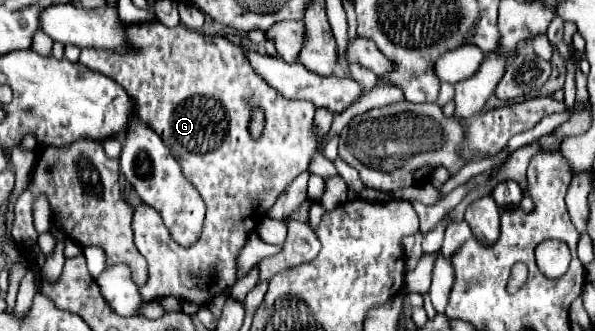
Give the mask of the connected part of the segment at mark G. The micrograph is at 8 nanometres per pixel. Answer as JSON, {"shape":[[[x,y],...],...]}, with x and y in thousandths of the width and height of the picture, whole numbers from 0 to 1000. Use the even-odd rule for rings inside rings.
{"shape":[[[274,69],[217,76],[217,88],[210,88],[210,109],[217,130],[227,130],[227,142],[240,142],[234,166],[187,166],[176,154],[136,148],[133,190],[193,239],[200,257],[210,263],[210,275],[227,311],[230,360],[254,378],[267,402],[267,414],[284,438],[287,462],[301,480],[311,535],[334,577],[346,622],[338,716],[321,746],[304,746],[287,722],[284,692],[274,680],[271,650],[257,625],[244,613],[227,625],[227,740],[250,795],[250,849],[244,867],[237,867],[237,891],[240,903],[291,891],[308,909],[348,921],[361,891],[392,867],[398,825],[398,764],[412,740],[415,710],[432,686],[439,662],[439,619],[445,650],[445,637],[459,625],[459,613],[479,577],[479,565],[519,505],[519,480],[529,462],[529,317],[523,317],[519,305],[479,299],[462,269],[455,269],[442,245],[442,233],[435,233],[425,215],[412,148],[405,136],[392,136],[378,112],[341,106],[311,88],[308,76],[284,88]],[[425,329],[445,335],[445,396],[435,414],[435,426],[425,420],[418,402]]]}

